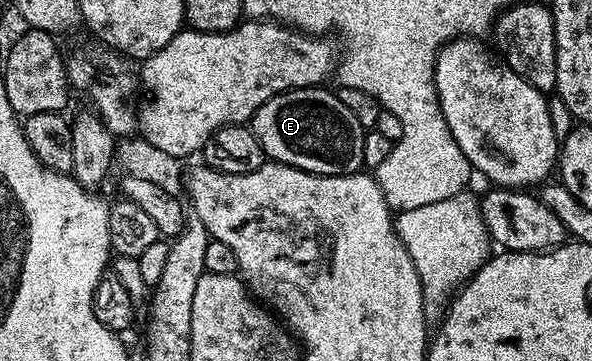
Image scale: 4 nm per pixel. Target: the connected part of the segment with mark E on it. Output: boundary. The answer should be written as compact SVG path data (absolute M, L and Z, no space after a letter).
M316 86L314 88L290 88L288 92L282 92L276 96L271 96L268 98L259 108L255 111L254 116L251 117L249 121L249 127L252 132L255 133L257 142L261 142L263 147L264 157L268 161L277 163L277 164L288 164L294 168L300 168L306 172L312 172L318 176L344 176L350 172L357 172L363 168L363 138L365 135L365 127L361 121L355 117L355 112L342 100L339 96L334 96L333 93L327 89L327 86Z

